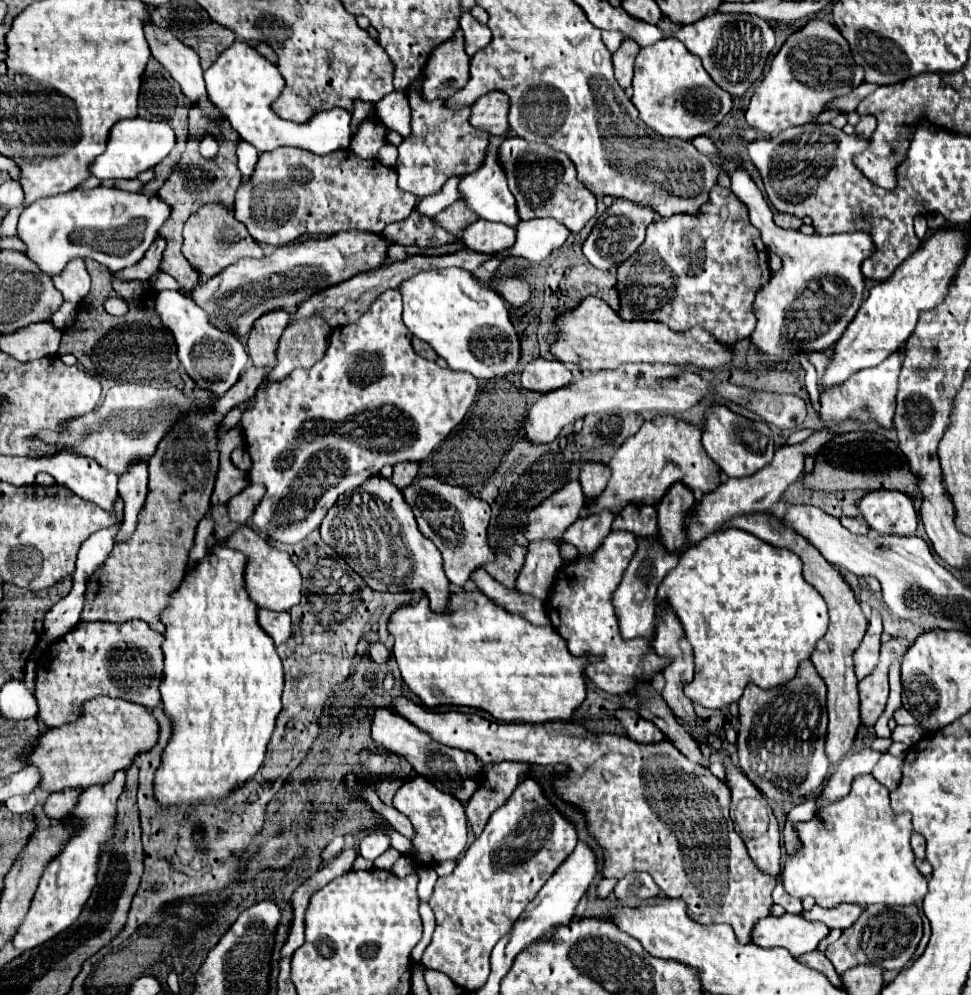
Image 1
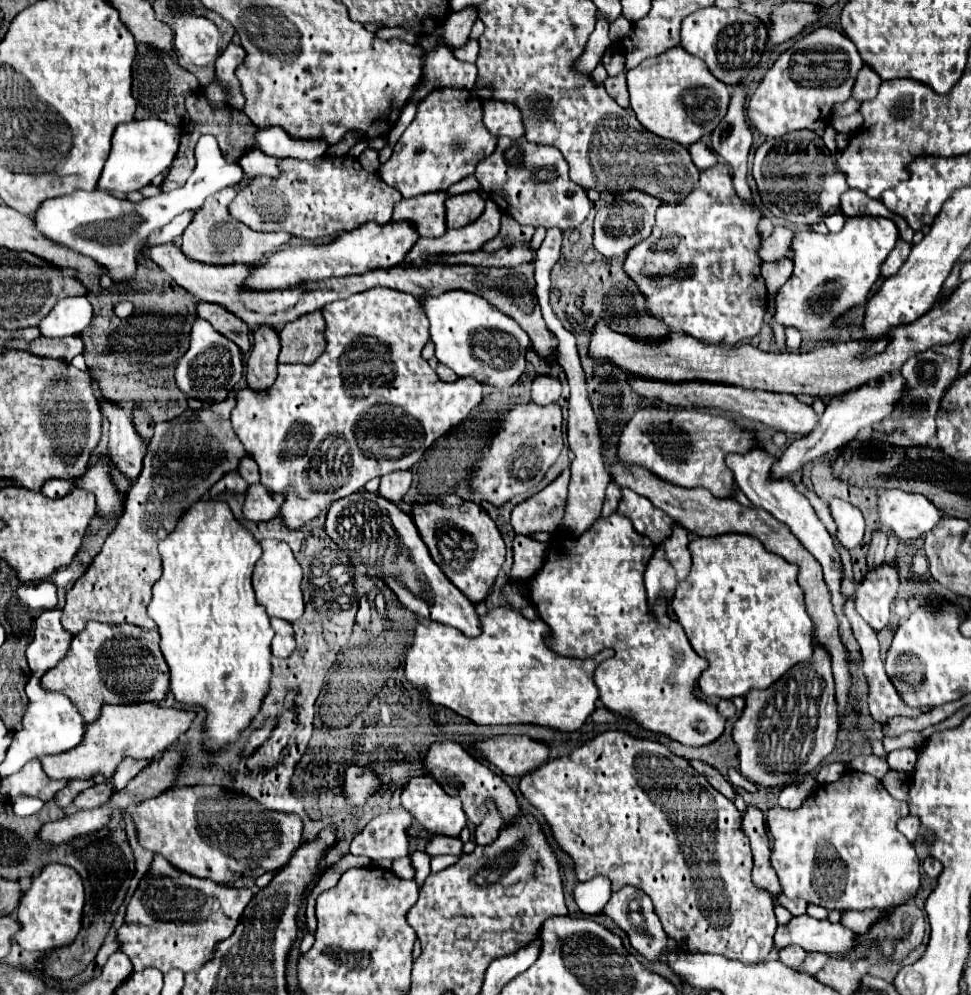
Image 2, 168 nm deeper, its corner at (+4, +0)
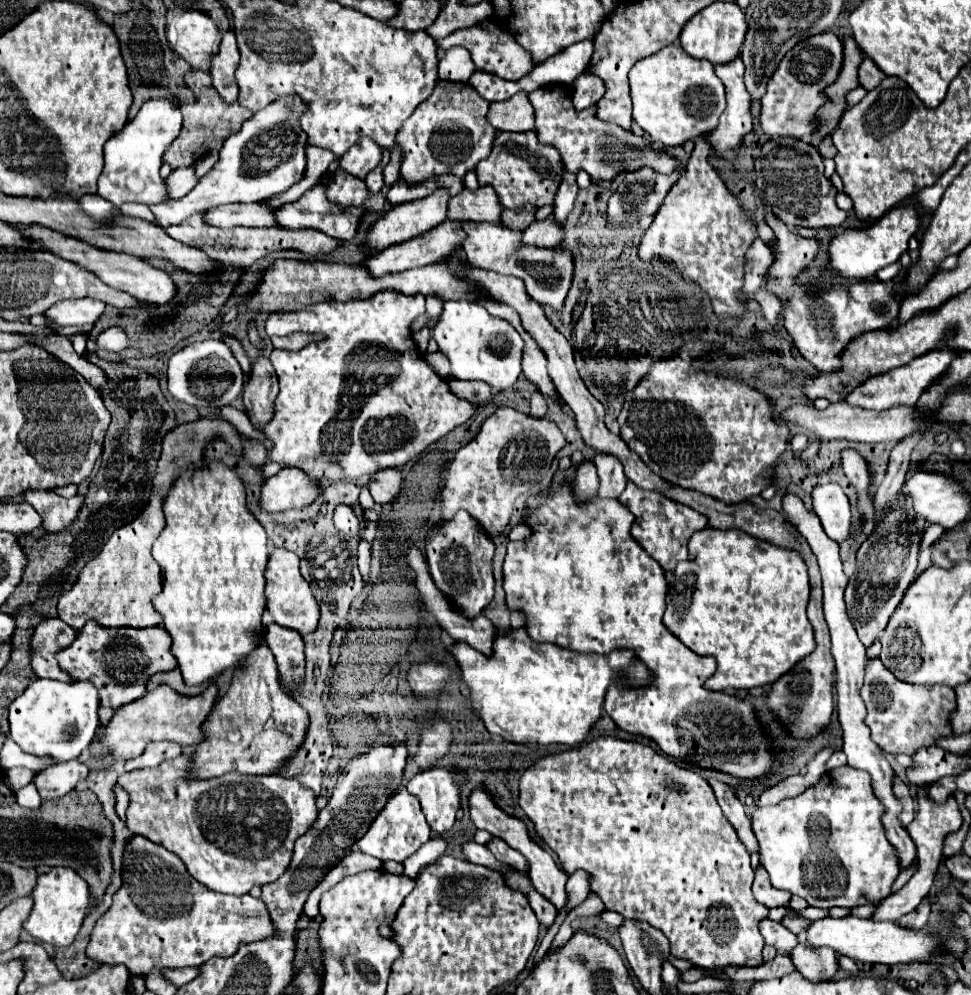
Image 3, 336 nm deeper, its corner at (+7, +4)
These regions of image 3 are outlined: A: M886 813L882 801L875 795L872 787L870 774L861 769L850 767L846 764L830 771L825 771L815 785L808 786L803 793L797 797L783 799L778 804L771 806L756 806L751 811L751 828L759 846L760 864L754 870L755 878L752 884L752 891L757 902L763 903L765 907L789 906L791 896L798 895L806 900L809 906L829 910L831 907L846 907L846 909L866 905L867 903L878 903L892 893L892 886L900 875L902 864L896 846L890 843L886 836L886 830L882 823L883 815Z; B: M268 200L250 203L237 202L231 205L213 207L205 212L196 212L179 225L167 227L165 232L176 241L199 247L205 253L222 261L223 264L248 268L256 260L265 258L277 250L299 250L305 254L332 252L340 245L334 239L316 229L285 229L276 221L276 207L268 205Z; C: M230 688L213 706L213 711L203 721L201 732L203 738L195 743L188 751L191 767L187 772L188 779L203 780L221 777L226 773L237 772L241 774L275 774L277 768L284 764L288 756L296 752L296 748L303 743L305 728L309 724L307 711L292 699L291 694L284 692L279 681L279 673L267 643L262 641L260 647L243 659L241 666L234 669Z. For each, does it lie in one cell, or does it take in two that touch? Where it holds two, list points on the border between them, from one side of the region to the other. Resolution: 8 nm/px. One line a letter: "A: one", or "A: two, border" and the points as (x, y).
A: two, border (760, 864), (767, 873), (769, 882), (775, 888), (786, 890), (791, 895)
B: two, border (205, 212), (203, 217), (215, 226), (232, 227), (243, 225), (280, 228)
C: one

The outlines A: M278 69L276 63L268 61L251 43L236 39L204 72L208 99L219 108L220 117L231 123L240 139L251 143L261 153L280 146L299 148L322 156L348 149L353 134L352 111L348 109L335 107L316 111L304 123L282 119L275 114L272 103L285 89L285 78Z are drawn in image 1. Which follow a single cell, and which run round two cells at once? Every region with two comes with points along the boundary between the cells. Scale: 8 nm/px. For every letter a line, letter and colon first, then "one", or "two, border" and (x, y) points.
A: one

